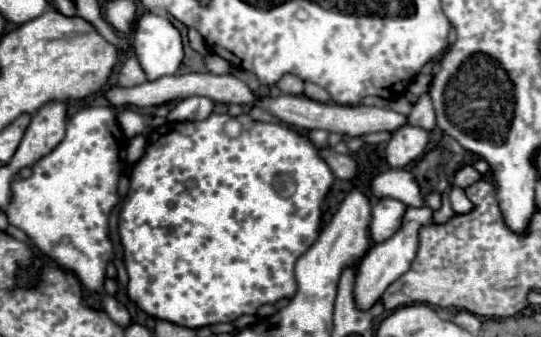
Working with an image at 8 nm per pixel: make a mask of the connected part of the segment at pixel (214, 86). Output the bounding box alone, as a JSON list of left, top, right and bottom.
[106,74,254,108]

